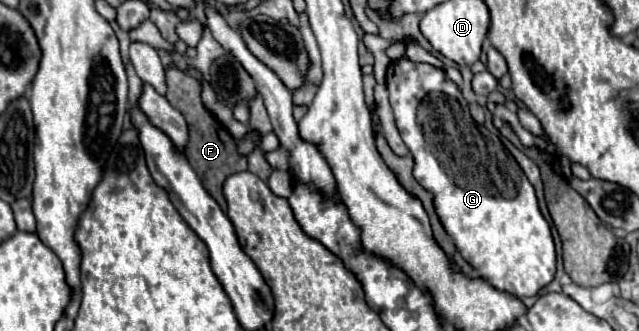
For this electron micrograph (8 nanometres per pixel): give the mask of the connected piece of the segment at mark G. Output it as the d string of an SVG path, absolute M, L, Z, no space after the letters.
M400 57L388 65L386 87L390 93L390 105L394 109L398 131L416 163L414 179L434 195L436 213L460 255L494 289L512 293L516 297L538 295L538 291L552 283L556 275L556 251L550 225L540 213L534 187L528 183L516 159L500 143L498 137L486 133L470 117L462 91L454 81L448 79L442 69Z

